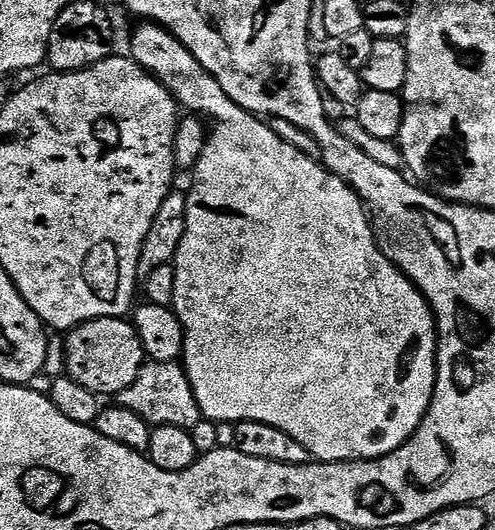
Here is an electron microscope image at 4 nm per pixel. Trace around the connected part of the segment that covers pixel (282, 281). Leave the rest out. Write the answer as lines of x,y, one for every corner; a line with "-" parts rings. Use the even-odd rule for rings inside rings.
139,23
131,33
131,60
147,73
162,82
180,106
187,107
191,101
191,89
212,93
207,109
215,116
215,129
210,130
201,159
191,177
191,189
187,193
187,226
181,239
173,266
176,273
176,291
173,312
179,320
178,328
183,335
181,364
187,370
187,378
197,395
199,412
211,423
229,421
256,421
285,431
297,443
309,450
316,462
320,461
375,461
379,457
397,451
417,431
421,419
427,413
435,390
435,367
437,364
437,326
430,305
418,287
379,250
375,233
371,230
371,218
363,204
347,182
333,175
312,154
303,153
297,145
281,140
271,130
266,120
256,114
246,113
235,105
216,85
214,77
199,68
199,60
176,37
154,23

